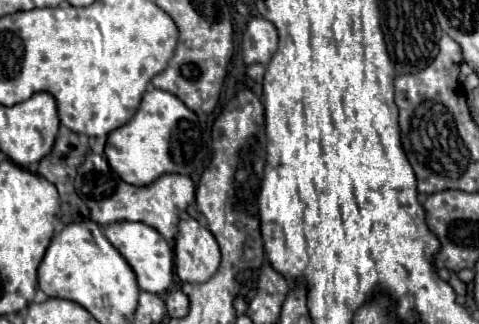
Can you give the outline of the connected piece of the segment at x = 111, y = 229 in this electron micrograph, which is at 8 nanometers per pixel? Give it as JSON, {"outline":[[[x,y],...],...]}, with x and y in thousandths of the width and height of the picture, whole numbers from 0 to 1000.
{"outline":[[[238,685],[238,691],[225,691],[217,704],[217,728],[255,784],[255,796],[271,815],[271,827],[284,846],[288,883],[296,895],[317,901],[317,907],[334,907],[334,901],[347,901],[355,889],[359,852],[363,852],[359,846],[363,784],[330,710],[322,710],[317,698],[296,691],[296,685]]]}

